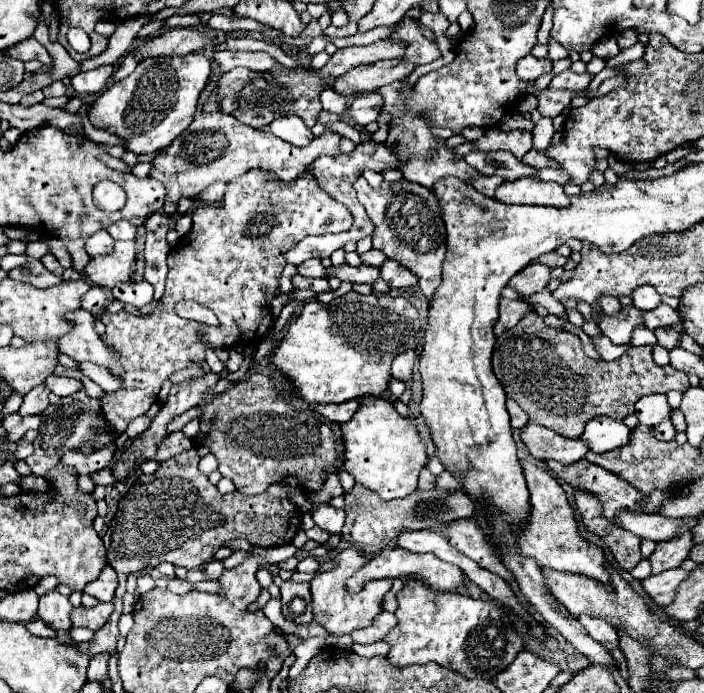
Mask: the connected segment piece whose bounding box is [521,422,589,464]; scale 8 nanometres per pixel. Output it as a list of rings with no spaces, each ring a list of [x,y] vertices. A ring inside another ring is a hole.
[[[531,422],[523,428],[521,440],[527,444],[531,456],[539,460],[557,460],[561,464],[577,462],[589,452],[589,446],[585,444],[585,440],[581,438],[573,440],[573,438],[559,436],[551,432],[549,428],[537,426]]]

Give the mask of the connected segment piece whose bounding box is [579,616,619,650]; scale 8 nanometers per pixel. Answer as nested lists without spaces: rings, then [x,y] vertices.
[[[579,616],[581,624],[585,626],[585,630],[589,632],[589,636],[597,642],[601,642],[607,650],[617,648],[619,646],[619,638],[617,638],[617,630],[611,624],[605,624],[605,620],[595,618],[595,616]]]

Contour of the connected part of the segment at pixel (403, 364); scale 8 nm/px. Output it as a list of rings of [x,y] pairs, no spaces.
[[[407,350],[399,354],[393,360],[393,378],[401,382],[411,382],[413,380],[413,366],[417,362],[417,354],[413,350]]]

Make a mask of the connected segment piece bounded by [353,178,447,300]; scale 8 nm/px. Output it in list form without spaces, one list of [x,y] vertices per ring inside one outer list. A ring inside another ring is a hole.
[[[357,178],[353,190],[375,224],[373,248],[409,268],[419,278],[419,288],[425,298],[433,300],[433,294],[441,284],[441,266],[447,254],[445,224],[433,190],[407,180],[383,182],[379,188],[371,188],[365,178]]]

